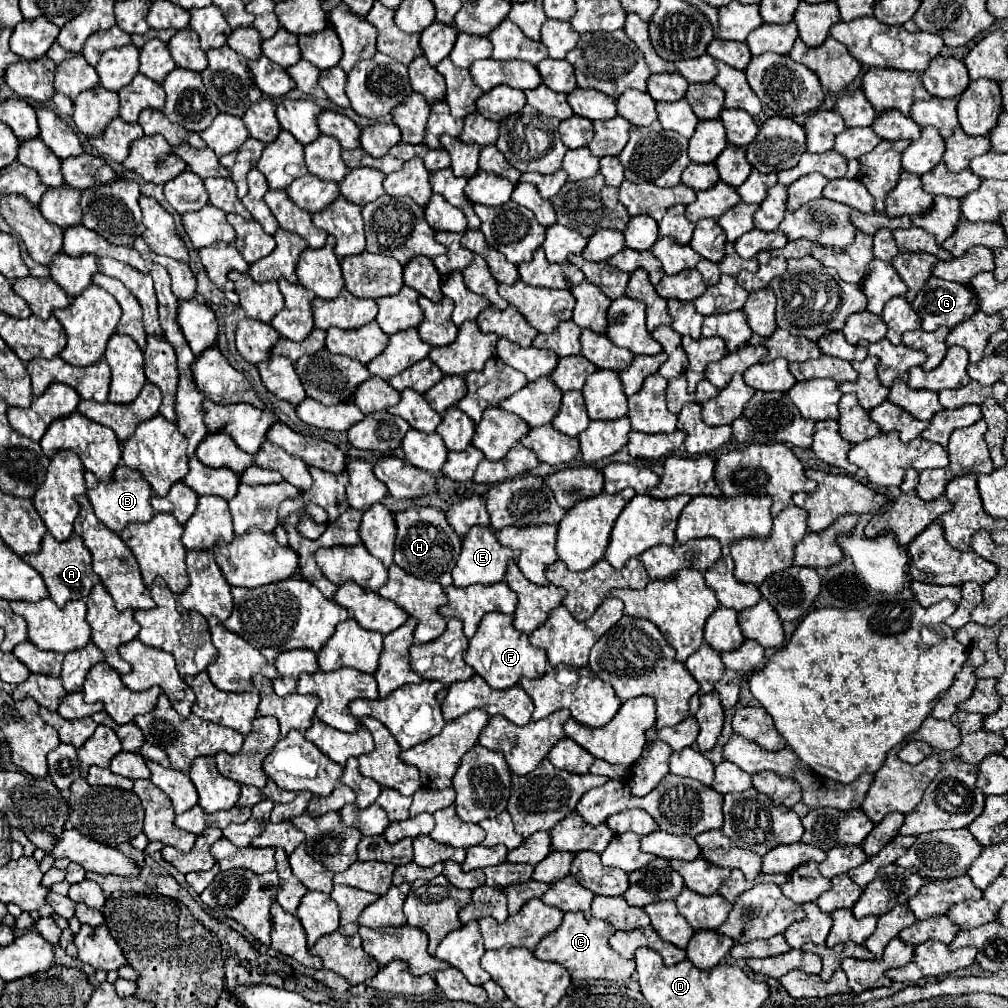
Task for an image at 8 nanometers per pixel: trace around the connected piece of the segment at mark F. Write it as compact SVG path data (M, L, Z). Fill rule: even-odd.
M488 612L480 620L478 630L470 638L470 644L464 652L464 660L496 690L516 686L522 676L540 678L550 668L546 652L542 652L542 648L534 648L528 636L512 626L512 616L502 614L502 612Z

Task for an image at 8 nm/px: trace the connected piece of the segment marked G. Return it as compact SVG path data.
M930 276L912 308L922 318L922 330L932 332L940 326L954 328L960 320L972 316L978 310L978 300L970 286Z

